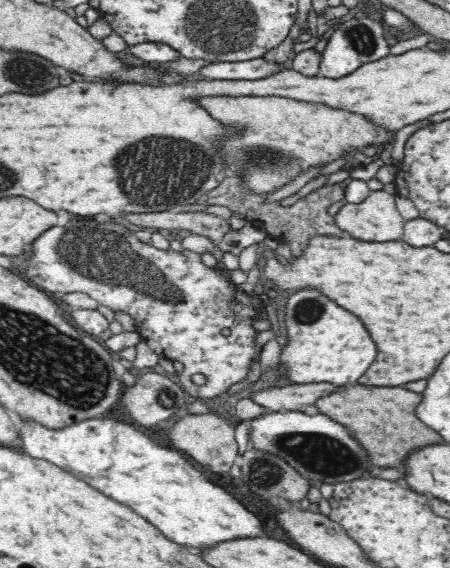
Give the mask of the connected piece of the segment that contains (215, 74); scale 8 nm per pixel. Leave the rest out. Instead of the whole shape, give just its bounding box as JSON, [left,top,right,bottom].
[198,57,283,80]

